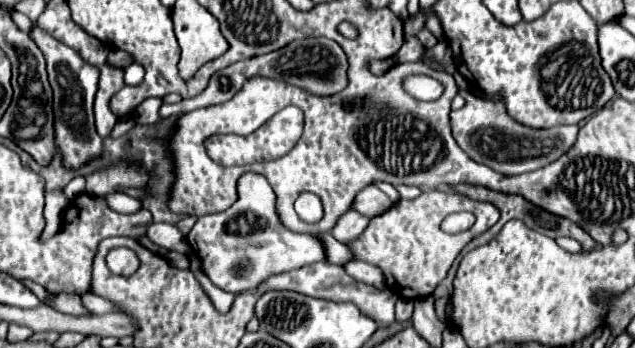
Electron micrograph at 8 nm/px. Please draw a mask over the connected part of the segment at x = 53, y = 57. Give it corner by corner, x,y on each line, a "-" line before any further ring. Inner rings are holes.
37,26
31,32
31,38
41,48
45,60
47,60
47,72
49,72
49,84
53,88
53,114
55,114
55,148
57,154
63,160
63,166
67,170
77,170
83,164
87,164
93,158
99,158
103,154
103,138
97,134
95,118
93,118
93,100
97,92
97,80
99,72
85,64
75,50
69,46
57,42
47,32
39,30

